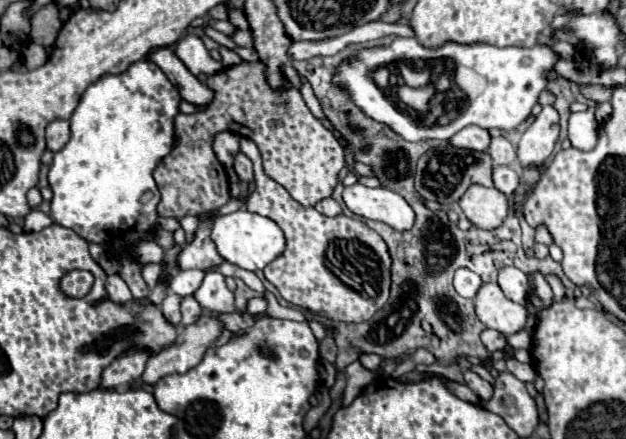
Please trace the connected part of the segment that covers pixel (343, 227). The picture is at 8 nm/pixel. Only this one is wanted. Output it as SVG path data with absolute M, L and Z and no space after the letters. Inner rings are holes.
M242 137L240 151L252 159L256 175L256 189L246 203L248 211L270 217L286 235L284 253L264 267L264 277L288 303L302 309L334 321L368 321L390 297L392 257L384 239L358 219L346 215L324 217L314 207L296 203L280 183L264 173L258 147L252 139Z

